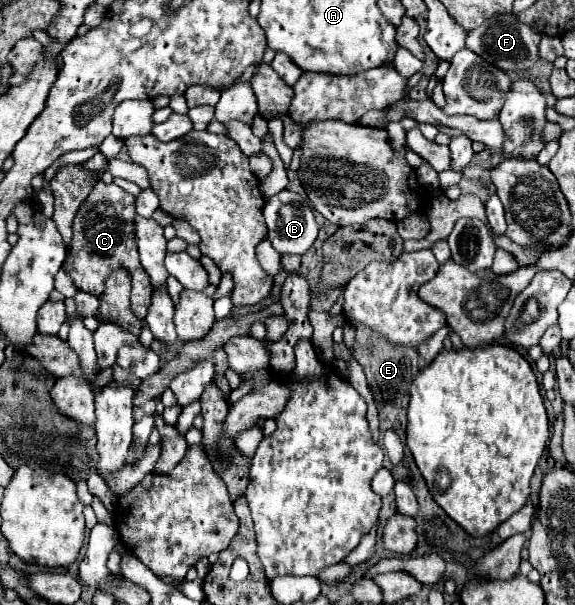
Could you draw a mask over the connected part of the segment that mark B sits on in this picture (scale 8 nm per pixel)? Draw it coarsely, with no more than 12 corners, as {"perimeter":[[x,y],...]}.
{"perimeter":[[283,189],[267,199],[267,239],[303,255],[317,239],[307,199]]}

